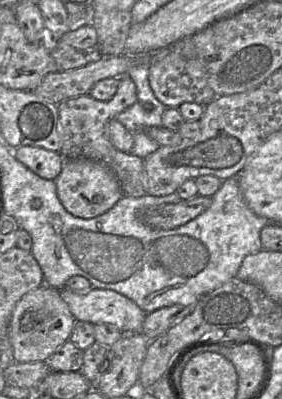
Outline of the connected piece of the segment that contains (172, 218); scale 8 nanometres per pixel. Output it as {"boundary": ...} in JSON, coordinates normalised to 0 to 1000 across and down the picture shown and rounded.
{"boundary":[[[695,489],[621,511],[571,511],[489,529],[489,549],[557,576],[628,571],[691,549],[752,511],[752,494]]]}

